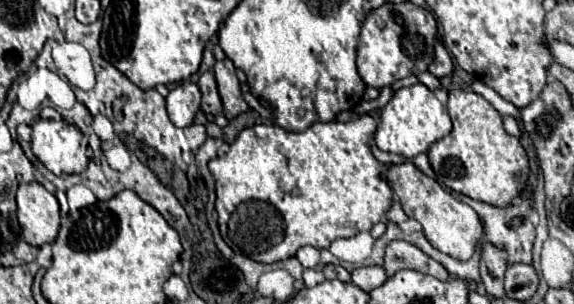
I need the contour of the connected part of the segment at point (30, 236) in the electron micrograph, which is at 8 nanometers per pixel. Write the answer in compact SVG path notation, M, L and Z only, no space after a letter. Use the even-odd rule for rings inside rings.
M38 182L18 186L16 192L17 219L22 234L30 246L52 244L60 228L60 206L54 194L50 194Z

